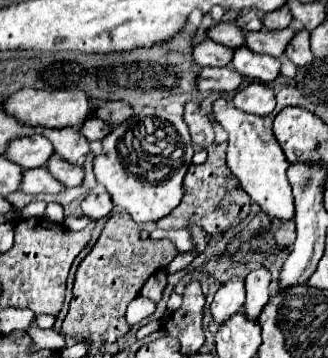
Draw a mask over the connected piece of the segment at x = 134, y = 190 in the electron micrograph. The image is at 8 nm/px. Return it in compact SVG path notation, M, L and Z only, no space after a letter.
M150 108L148 114L134 114L126 122L112 126L102 146L102 152L94 158L94 174L112 200L104 190L90 192L80 204L84 216L92 220L106 218L116 204L136 222L150 222L166 216L180 204L184 194L182 180L194 156L188 126L182 116L174 116L164 108Z

